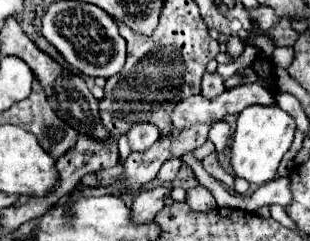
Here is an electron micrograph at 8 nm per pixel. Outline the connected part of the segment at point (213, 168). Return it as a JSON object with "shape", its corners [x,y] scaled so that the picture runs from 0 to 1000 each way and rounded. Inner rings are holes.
{"shape":[[[684,639],[684,647],[658,656],[658,664],[652,664],[652,689],[665,697],[665,714],[671,714],[677,730],[690,730],[690,739],[697,739],[697,747],[710,747],[716,763],[729,763],[729,772],[735,772],[735,788],[761,797],[761,788],[755,788],[755,730],[742,730],[742,722],[735,722],[710,680],[703,680],[697,639]]]}

